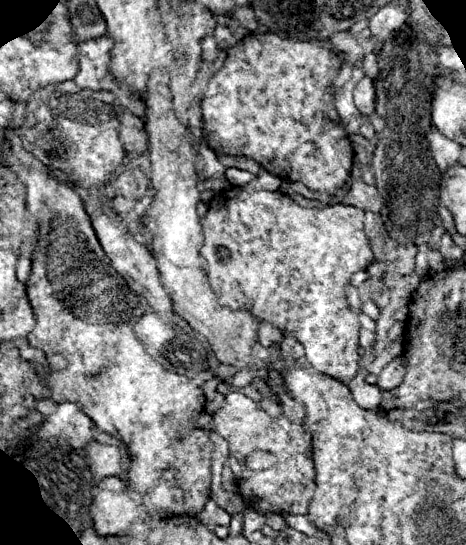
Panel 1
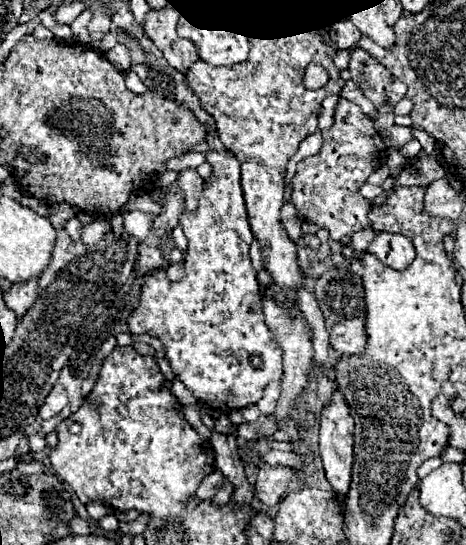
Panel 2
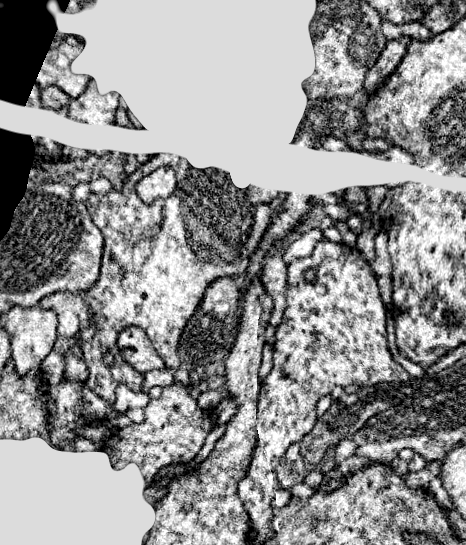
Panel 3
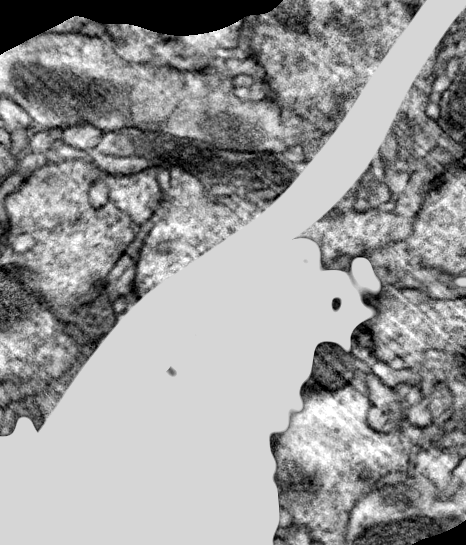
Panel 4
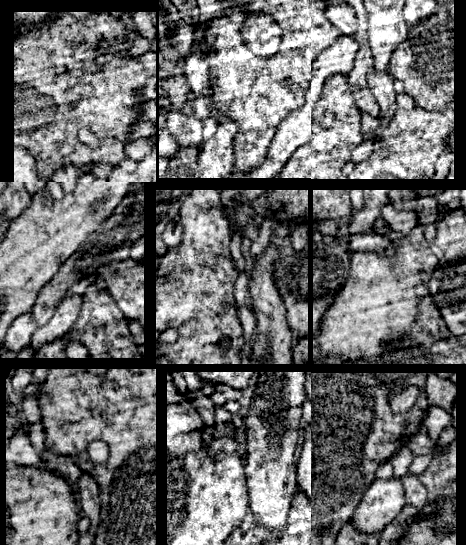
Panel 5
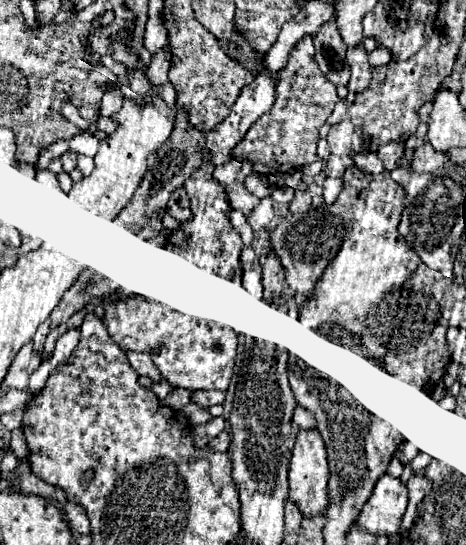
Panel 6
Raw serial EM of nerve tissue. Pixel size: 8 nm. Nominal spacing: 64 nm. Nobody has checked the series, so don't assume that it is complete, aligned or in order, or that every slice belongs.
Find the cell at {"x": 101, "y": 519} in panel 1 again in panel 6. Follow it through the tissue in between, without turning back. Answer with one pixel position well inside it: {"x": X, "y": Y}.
{"x": 450, "y": 127}

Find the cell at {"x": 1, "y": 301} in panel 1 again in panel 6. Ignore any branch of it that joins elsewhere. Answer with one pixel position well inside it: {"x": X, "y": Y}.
{"x": 381, "y": 517}

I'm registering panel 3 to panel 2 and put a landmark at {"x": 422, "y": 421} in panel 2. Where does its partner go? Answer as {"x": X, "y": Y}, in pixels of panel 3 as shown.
{"x": 182, "y": 177}

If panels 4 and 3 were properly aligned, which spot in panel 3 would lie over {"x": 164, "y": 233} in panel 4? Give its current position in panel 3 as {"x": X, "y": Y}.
{"x": 372, "y": 320}

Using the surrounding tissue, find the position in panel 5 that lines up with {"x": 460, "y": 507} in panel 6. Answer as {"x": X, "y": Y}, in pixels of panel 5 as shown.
{"x": 447, "y": 518}

